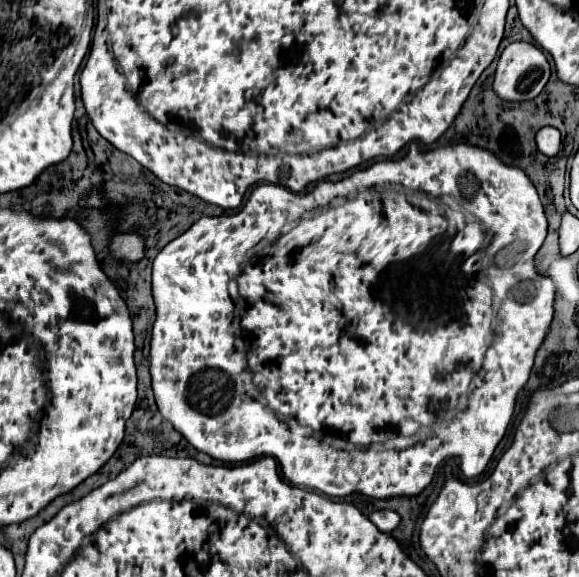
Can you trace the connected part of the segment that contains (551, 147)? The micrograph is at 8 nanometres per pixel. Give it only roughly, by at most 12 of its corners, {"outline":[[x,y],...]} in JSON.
{"outline":[[542,127],[536,143],[546,157],[560,153],[560,131]]}

